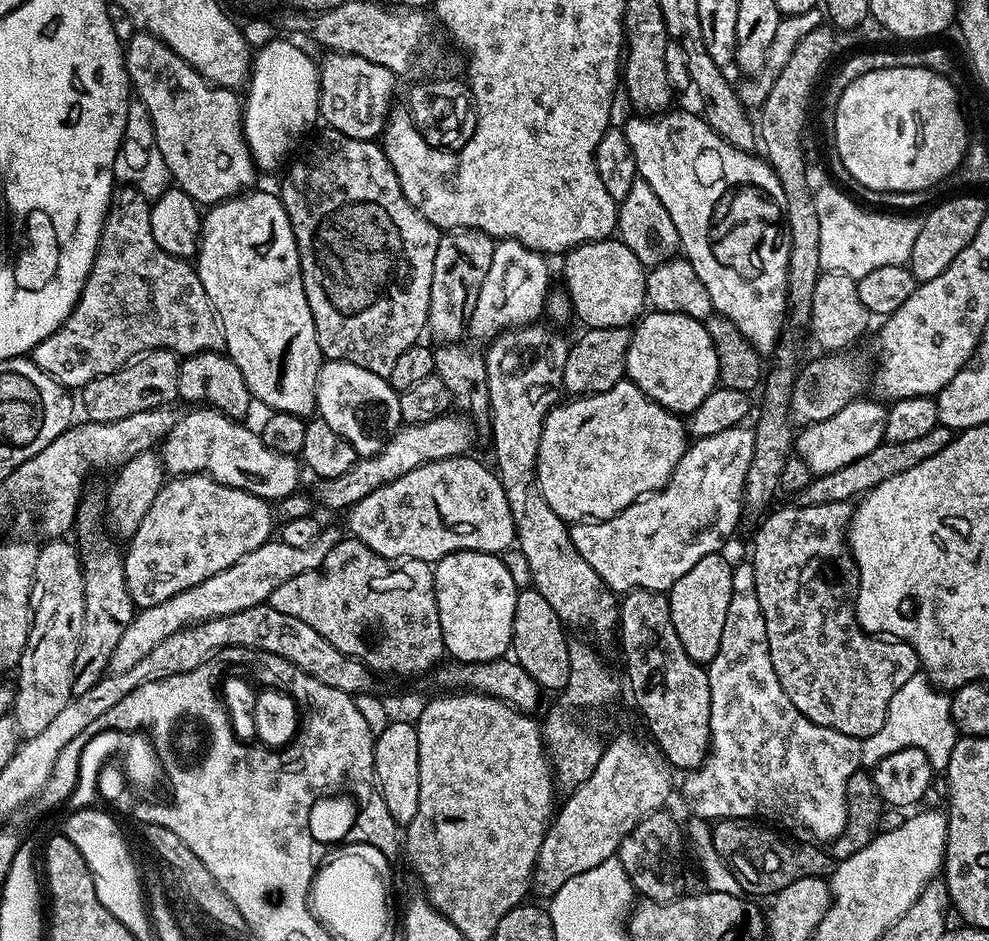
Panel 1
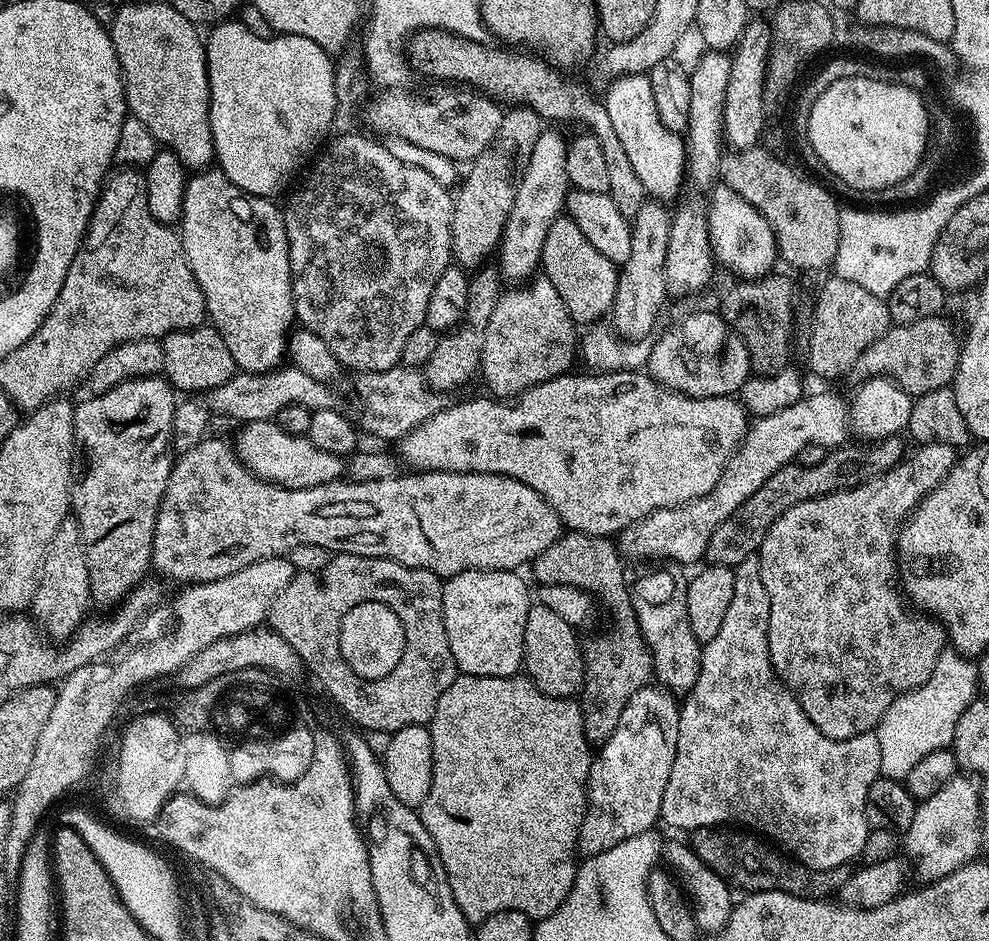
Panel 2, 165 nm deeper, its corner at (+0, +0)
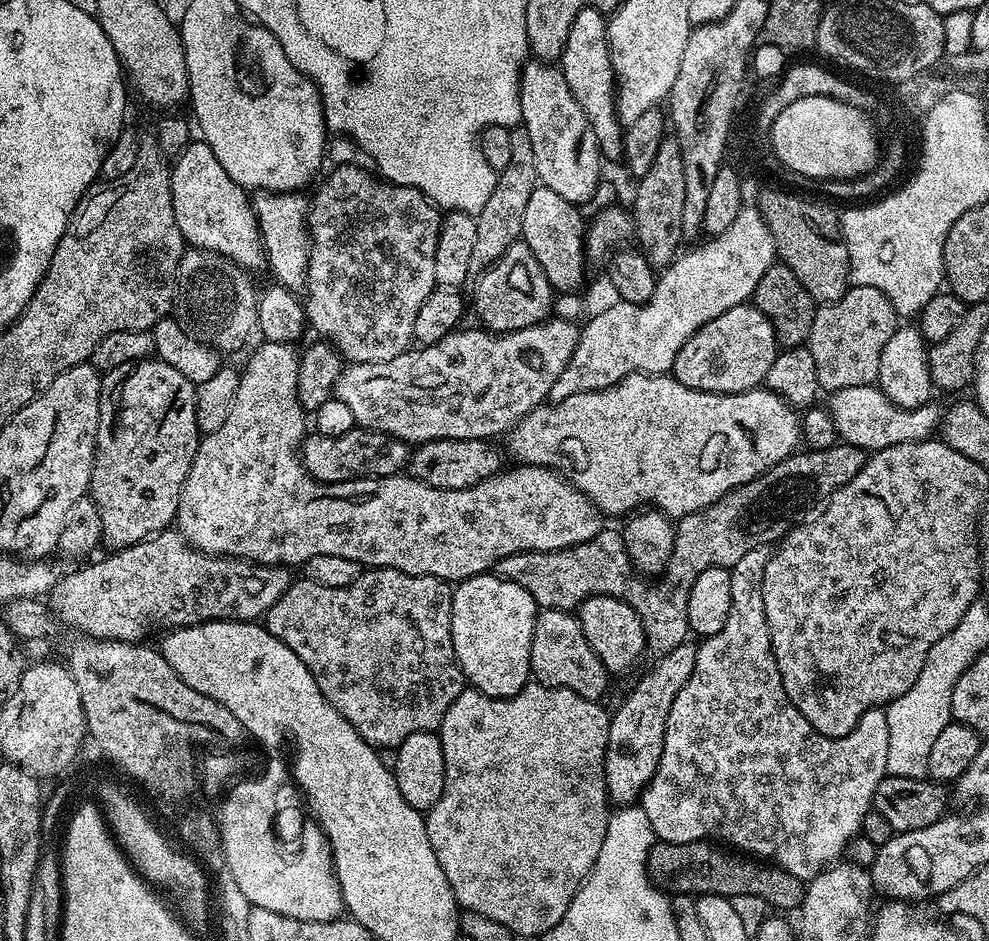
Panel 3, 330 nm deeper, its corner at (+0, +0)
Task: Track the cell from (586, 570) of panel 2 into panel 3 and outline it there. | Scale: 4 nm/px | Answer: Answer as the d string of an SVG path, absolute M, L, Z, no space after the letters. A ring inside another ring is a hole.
M837 442L826 450L797 450L740 488L730 490L710 507L698 510L689 516L679 517L676 524L674 550L670 554L668 565L664 568L662 575L651 582L643 575L638 574L632 567L623 535L619 531L608 532L608 530L601 530L598 534L594 534L594 538L569 548L559 548L549 552L510 554L510 558L499 560L494 572L504 580L522 586L522 590L526 590L526 594L530 594L530 598L534 598L534 602L541 609L576 610L584 600L594 595L610 595L620 599L628 606L633 607L638 618L641 619L642 626L645 628L647 651L652 652L653 657L664 656L670 650L674 650L674 646L683 644L689 639L690 629L686 618L686 602L690 594L690 586L694 586L694 578L698 578L698 574L702 574L702 570L731 569L732 565L738 562L738 558L742 558L742 554L746 554L749 550L754 550L763 544L772 546L783 540L790 529L795 528L805 519L804 511L807 508L815 509L817 506L823 505L838 489L846 486L846 482L850 482L850 478L854 478L854 474L858 474L862 470L865 459L865 449L847 442Z

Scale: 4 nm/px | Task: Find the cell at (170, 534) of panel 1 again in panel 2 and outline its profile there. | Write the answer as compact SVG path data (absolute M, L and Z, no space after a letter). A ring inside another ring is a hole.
M205 438L201 444L194 446L194 450L183 453L173 463L170 482L166 486L166 494L160 503L158 518L154 526L154 546L152 547L152 568L160 571L159 575L165 581L181 580L181 585L191 586L194 584L205 584L218 578L226 578L262 558L274 558L275 556L287 556L294 550L294 546L322 546L327 548L329 553L339 554L349 552L355 556L377 556L383 560L393 560L399 564L405 564L408 568L425 568L441 578L447 578L475 568L487 568L489 570L520 570L531 565L532 561L546 550L546 546L562 535L560 516L544 499L530 486L518 482L509 476L500 476L496 472L422 472L415 474L401 474L383 480L382 482L362 482L354 484L351 482L337 482L335 484L323 484L313 488L283 488L277 484L271 484L269 480L258 478L246 465L236 457L236 449L231 443L224 440L212 440Z

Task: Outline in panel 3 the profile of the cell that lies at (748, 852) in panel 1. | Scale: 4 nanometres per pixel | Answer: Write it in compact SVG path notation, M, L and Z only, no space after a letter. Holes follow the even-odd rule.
M707 840L681 844L653 844L648 855L648 871L657 881L665 880L673 888L671 891L676 894L691 894L693 897L718 894L729 898L753 896L756 900L773 904L776 907L773 909L776 910L799 909L806 887L805 881L794 878L794 874L779 868L777 864L729 850L719 843Z

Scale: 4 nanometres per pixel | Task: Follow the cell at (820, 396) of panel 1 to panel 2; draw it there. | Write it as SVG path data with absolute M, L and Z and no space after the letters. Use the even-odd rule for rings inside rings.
M941 314L909 324L892 324L882 338L862 350L862 358L854 362L851 375L857 376L860 382L872 376L890 376L913 398L930 390L949 387L958 370L962 336L946 317Z

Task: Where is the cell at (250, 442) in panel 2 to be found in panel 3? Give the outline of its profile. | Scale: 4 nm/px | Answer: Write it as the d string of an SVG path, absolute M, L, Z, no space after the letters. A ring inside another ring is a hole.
M359 426L352 428L350 434L341 434L339 438L305 435L302 445L304 469L324 484L397 475L407 465L409 455L410 448L405 441L395 440L385 432L375 432L373 428Z

